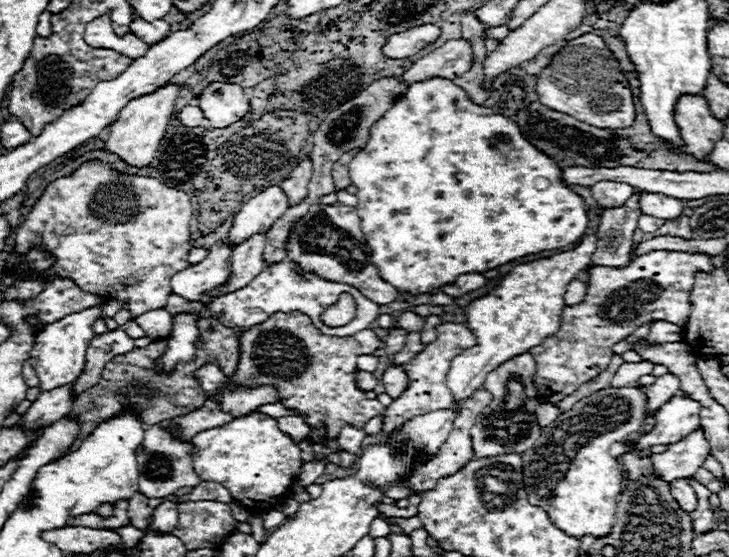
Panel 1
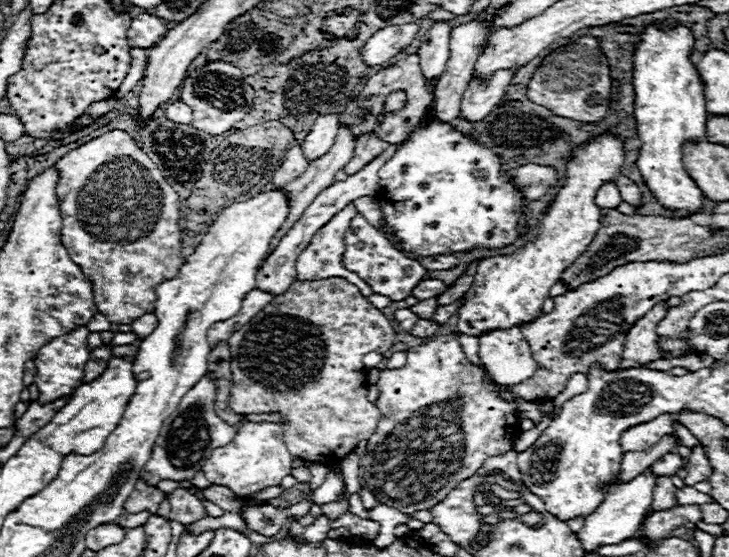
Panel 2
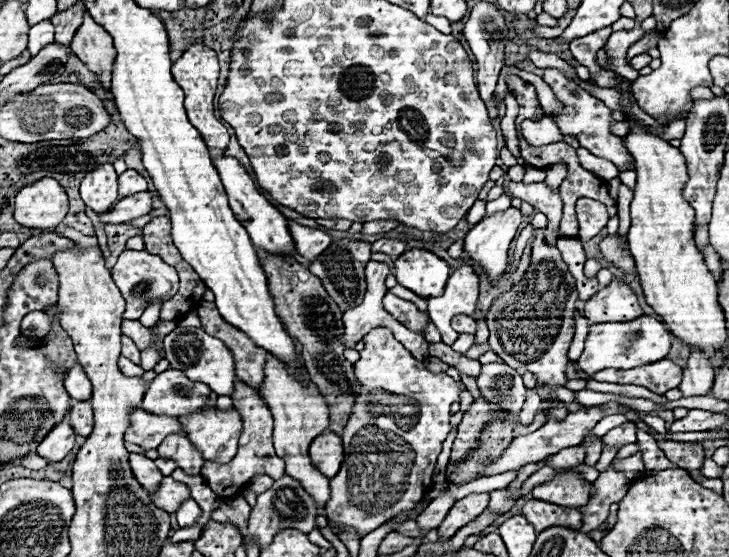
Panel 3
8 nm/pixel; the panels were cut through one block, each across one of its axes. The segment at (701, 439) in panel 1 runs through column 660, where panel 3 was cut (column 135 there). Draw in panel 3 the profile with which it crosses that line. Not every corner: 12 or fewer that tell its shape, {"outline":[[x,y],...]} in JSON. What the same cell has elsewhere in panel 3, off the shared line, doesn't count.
{"outline":[[132,452],[134,478],[150,492],[160,486],[162,472],[154,460]]}

